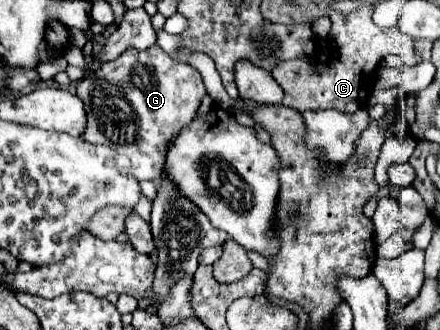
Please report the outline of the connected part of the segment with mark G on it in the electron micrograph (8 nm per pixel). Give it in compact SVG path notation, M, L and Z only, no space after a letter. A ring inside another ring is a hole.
M158 46L146 50L126 48L116 60L102 64L98 70L78 80L74 88L76 96L84 102L88 114L82 138L94 144L106 144L110 148L116 148L120 154L128 156L136 180L158 180L162 176L160 172L166 160L166 144L176 136L176 132L182 130L184 124L188 124L196 116L200 102L206 94L202 76L188 64L170 60L170 56L166 56Z

